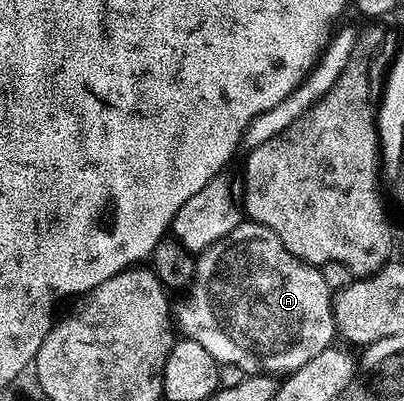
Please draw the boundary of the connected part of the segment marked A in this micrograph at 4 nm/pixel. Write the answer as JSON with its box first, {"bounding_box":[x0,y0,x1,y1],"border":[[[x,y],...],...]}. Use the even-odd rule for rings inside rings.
{"bounding_box":[177,220,335,375],"border":[[[243,220],[224,239],[220,239],[216,244],[208,246],[205,252],[197,254],[192,284],[193,291],[192,301],[194,306],[191,309],[182,309],[179,313],[177,310],[177,328],[179,325],[186,332],[183,334],[189,340],[200,343],[200,347],[204,347],[204,351],[208,351],[208,355],[212,355],[212,359],[216,359],[219,365],[235,364],[237,367],[242,368],[247,375],[278,375],[274,373],[289,375],[300,367],[304,367],[304,363],[316,359],[316,355],[320,355],[324,350],[331,348],[335,344],[334,299],[328,283],[324,283],[324,275],[321,268],[317,265],[310,265],[306,261],[301,261],[299,257],[292,255],[292,251],[288,251],[288,247],[284,247],[280,237],[277,237],[268,227],[257,225],[252,220]]]}

